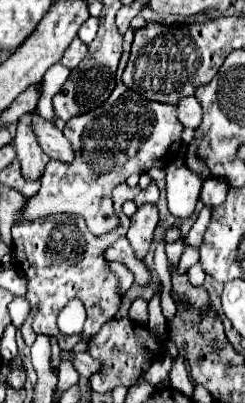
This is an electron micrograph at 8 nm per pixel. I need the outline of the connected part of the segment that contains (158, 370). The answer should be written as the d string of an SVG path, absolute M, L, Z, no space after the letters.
M167 355L158 359L158 361L154 361L144 376L146 381L152 386L156 386L160 381L168 379L172 368L172 361L173 358L170 358L170 356Z

